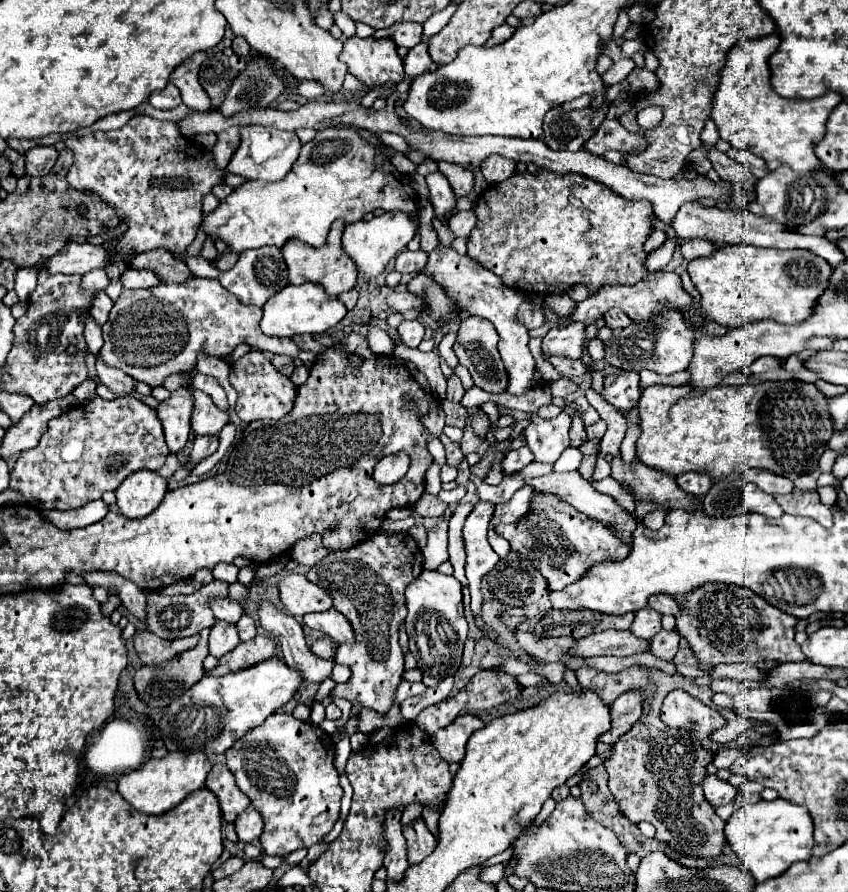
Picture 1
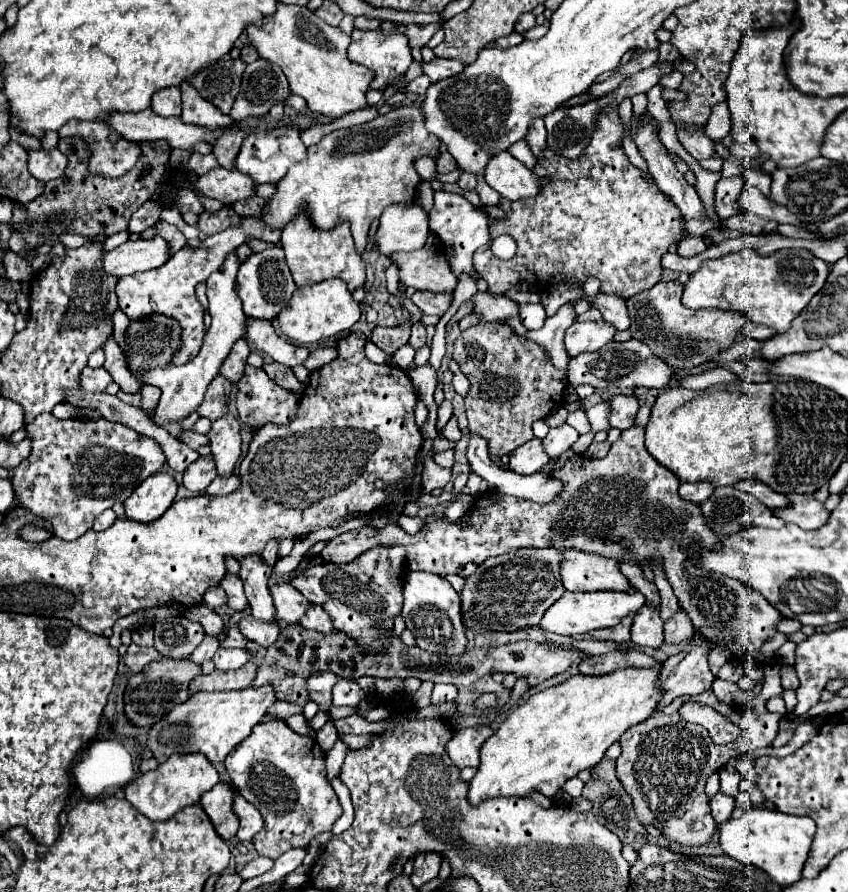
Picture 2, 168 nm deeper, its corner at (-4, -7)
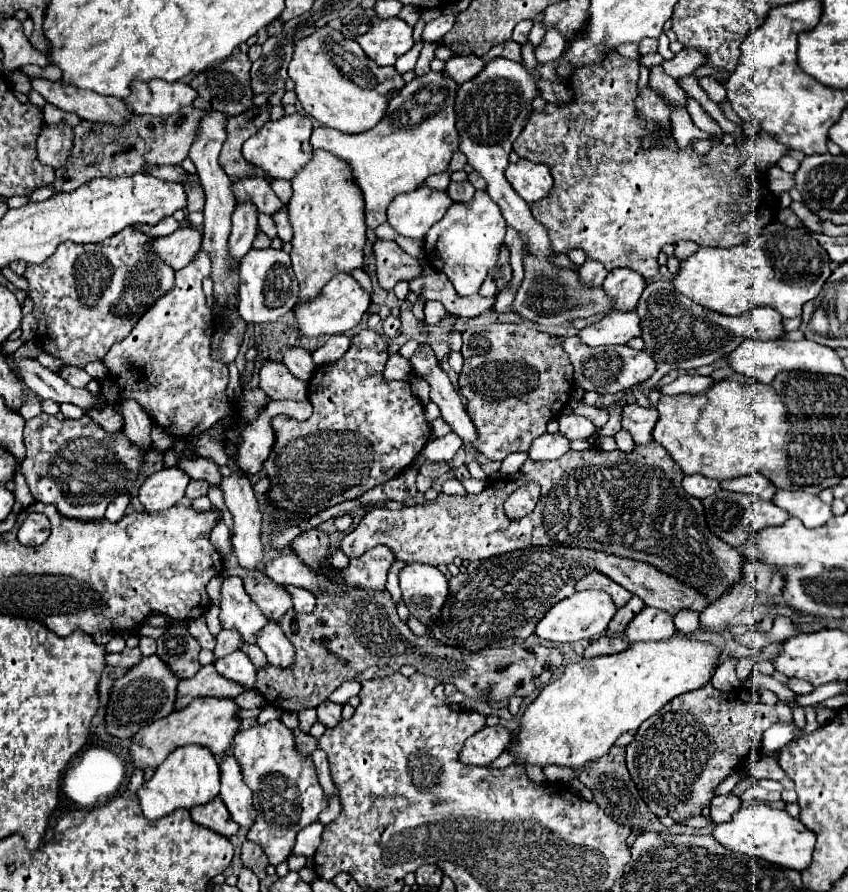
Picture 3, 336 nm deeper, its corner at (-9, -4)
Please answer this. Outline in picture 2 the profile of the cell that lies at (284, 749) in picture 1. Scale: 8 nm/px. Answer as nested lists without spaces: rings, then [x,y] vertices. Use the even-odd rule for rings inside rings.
[[[271,719],[271,721],[263,721],[261,725],[257,725],[257,729],[253,729],[253,733],[227,755],[225,767],[231,777],[233,787],[249,803],[253,803],[259,809],[259,813],[263,815],[265,827],[261,829],[261,833],[257,833],[257,837],[253,839],[253,845],[259,855],[269,857],[273,861],[289,849],[297,849],[297,847],[307,849],[309,841],[323,831],[331,831],[335,821],[343,813],[341,803],[327,779],[325,755],[323,755],[319,743],[309,735],[295,733],[283,719]]]

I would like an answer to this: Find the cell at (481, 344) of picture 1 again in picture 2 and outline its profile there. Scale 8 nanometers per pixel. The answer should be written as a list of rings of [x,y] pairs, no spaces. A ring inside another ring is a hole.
[[[477,323],[469,327],[457,337],[453,359],[471,383],[465,399],[469,429],[487,441],[491,455],[503,457],[533,439],[531,423],[547,417],[563,403],[565,371],[555,369],[537,343],[519,337],[507,325]]]

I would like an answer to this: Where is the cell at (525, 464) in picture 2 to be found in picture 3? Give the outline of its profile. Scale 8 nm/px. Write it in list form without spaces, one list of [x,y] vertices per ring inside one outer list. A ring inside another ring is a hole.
[[[546,432],[532,442],[532,446],[528,450],[528,456],[534,458],[536,462],[556,460],[556,458],[564,456],[568,450],[570,450],[570,440],[568,438],[564,438],[560,432],[556,432],[556,434]]]

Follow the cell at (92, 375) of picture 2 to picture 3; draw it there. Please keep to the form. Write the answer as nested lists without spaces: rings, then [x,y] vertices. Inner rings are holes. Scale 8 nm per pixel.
[[[64,366],[64,368],[60,368],[58,374],[74,388],[84,388],[92,380],[82,368],[74,368],[74,366]]]

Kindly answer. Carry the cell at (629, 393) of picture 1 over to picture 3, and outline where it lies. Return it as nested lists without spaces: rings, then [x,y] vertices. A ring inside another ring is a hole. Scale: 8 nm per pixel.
[[[626,404],[622,410],[622,428],[634,438],[636,444],[652,442],[652,428],[658,420],[656,408],[642,408],[636,404]]]

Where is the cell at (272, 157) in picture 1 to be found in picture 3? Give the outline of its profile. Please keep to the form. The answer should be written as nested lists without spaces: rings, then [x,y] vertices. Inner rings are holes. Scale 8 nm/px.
[[[290,114],[280,120],[270,120],[266,122],[252,138],[244,142],[244,158],[266,170],[272,178],[282,178],[282,180],[292,180],[298,170],[302,170],[310,158],[312,158],[312,146],[310,146],[310,120],[302,114]]]

